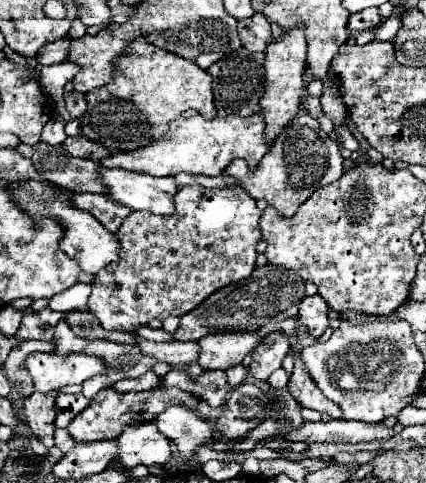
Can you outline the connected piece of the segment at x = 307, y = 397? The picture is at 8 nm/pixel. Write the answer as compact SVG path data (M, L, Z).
M294 349L294 373L290 377L290 393L294 397L298 397L298 401L302 401L304 407L310 407L318 413L326 413L332 419L342 419L342 411L336 403L332 403L330 399L322 397L322 391L318 391L318 387L314 385L314 381L310 379L310 375L304 371L302 361L298 359L298 349Z

